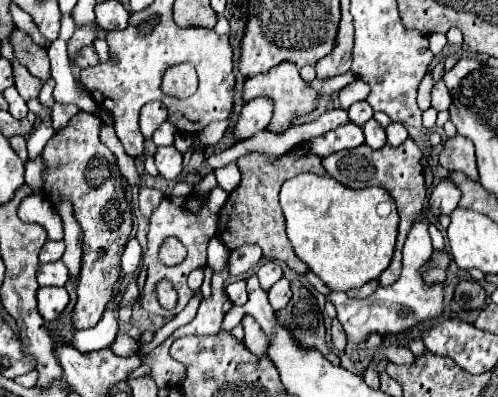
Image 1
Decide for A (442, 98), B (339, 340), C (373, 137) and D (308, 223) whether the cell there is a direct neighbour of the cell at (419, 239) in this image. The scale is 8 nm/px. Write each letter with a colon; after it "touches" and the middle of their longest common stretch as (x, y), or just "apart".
A: apart
B: touches (342, 328)
C: apart
D: touches (338, 290)

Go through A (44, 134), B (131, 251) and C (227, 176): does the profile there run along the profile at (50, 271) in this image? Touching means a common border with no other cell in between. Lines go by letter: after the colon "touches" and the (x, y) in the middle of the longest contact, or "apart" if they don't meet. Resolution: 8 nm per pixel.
A: apart
B: apart
C: apart

